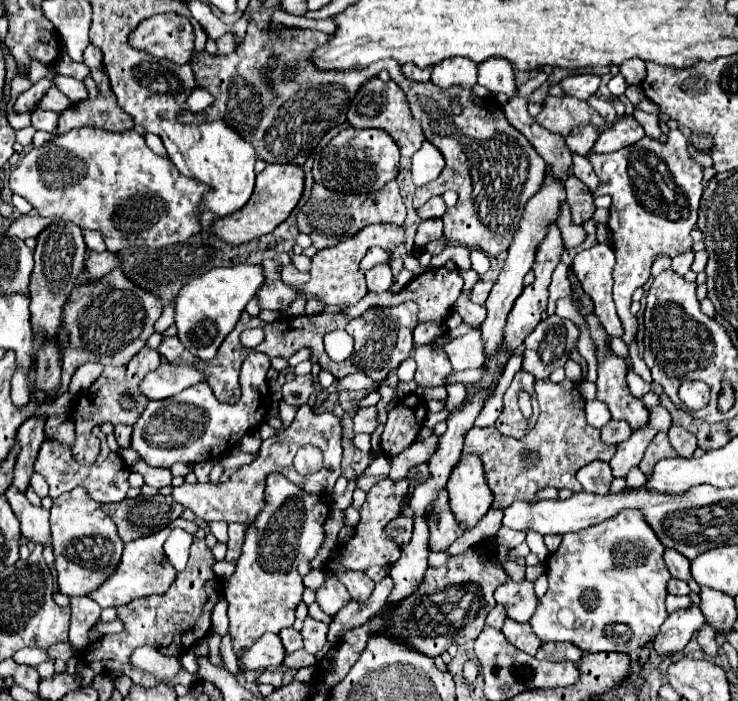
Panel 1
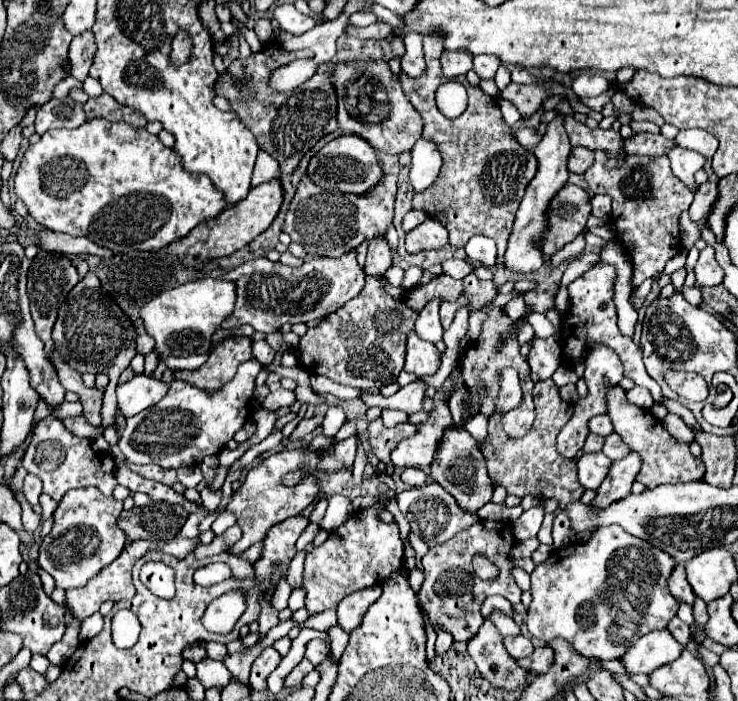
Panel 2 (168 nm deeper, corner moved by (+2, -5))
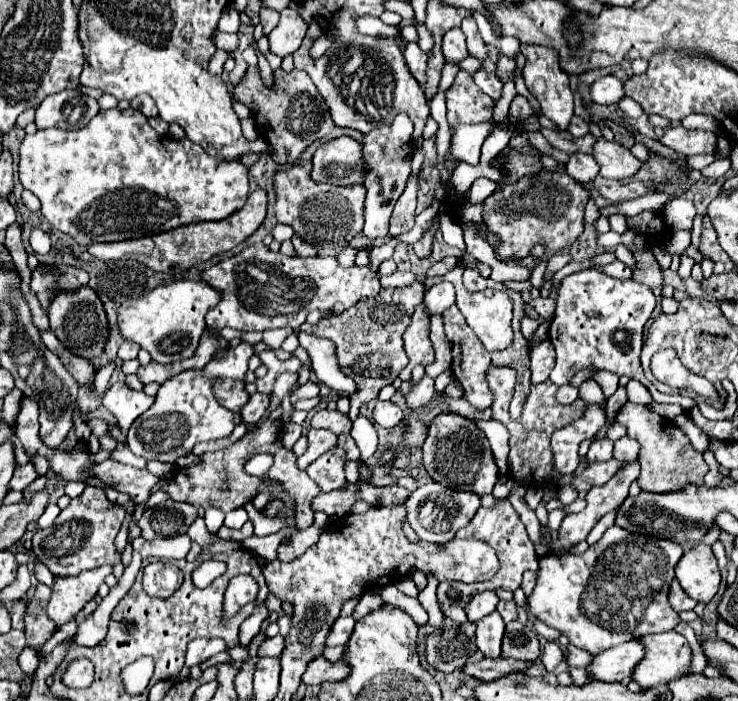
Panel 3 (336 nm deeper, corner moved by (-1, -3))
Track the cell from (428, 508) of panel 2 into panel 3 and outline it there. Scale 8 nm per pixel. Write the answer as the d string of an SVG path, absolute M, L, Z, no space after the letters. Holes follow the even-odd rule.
M427 483L415 489L405 503L407 513L409 513L407 519L413 531L417 533L421 541L429 541L429 543L445 543L453 539L457 529L465 527L473 519L479 505L481 505L479 495L473 495L467 491L451 491L447 487L441 487L441 483Z

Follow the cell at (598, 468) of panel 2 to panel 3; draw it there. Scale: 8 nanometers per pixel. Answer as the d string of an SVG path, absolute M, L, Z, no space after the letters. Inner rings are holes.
M603 437L603 439L593 441L593 445L587 451L587 459L589 461L607 461L613 457L611 453L613 453L613 441Z

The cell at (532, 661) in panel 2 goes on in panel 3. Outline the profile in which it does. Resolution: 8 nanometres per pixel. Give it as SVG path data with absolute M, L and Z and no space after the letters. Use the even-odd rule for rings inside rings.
M481 659L477 663L469 663L463 667L463 673L479 679L479 681L493 681L495 677L503 677L511 671L525 671L531 663L513 661L513 659Z

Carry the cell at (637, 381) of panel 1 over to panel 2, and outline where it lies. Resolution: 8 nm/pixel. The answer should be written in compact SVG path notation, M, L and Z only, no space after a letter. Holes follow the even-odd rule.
M634 387L634 389L630 389L626 395L628 395L628 399L630 399L634 405L638 405L638 407L650 409L650 407L654 405L654 399L650 397L650 391L648 391L648 389L642 389L642 387Z

